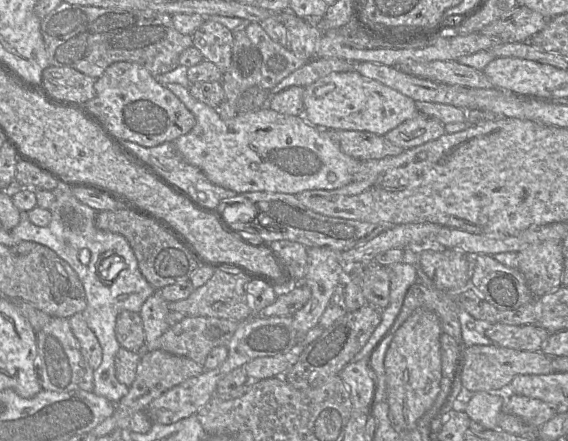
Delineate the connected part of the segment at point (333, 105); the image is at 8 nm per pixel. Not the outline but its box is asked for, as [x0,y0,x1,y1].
[303,71,420,136]

